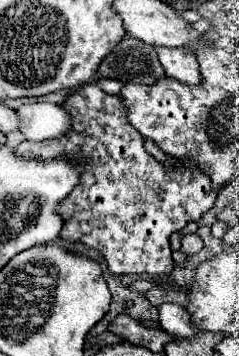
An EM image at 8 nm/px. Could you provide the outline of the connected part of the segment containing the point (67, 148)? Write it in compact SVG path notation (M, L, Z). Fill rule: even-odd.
M86 84L70 92L62 108L72 120L68 134L46 142L18 144L22 156L44 156L44 160L64 156L72 162L84 162L80 184L58 206L66 222L60 236L98 248L114 274L170 274L170 234L180 232L190 220L200 220L214 206L218 190L200 168L174 172L158 164L144 150L140 132L128 122L122 98L106 94L98 84ZM92 158L96 158L96 164Z

